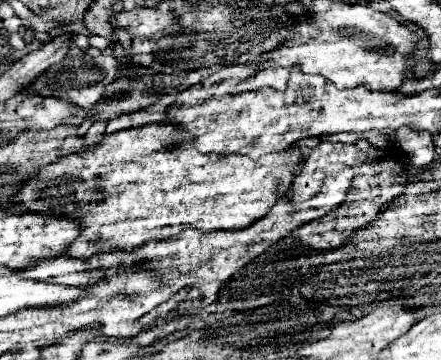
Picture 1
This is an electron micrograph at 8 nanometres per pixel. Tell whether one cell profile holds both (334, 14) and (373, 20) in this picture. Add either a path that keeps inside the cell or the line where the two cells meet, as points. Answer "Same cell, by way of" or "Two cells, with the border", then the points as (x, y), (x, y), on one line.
Same cell, by way of (354, 17)

